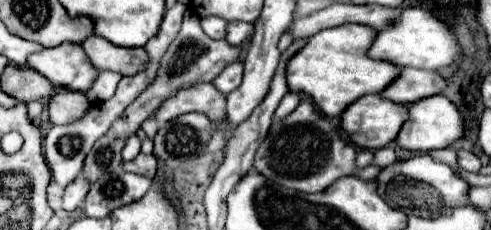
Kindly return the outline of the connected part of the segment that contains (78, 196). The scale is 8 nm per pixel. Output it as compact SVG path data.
M78 176L76 180L72 180L72 184L68 184L64 194L64 210L74 212L76 208L80 208L80 204L88 194L88 188L90 188L90 182L84 180L84 176Z

